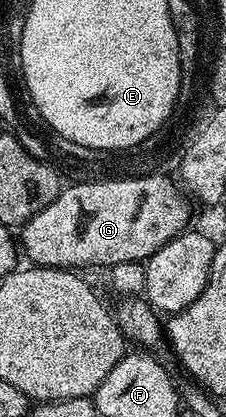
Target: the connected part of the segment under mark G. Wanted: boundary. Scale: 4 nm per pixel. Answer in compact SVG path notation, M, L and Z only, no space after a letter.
M160 174L65 186L59 197L46 205L46 209L34 213L34 217L19 228L18 243L23 258L25 255L29 264L38 267L65 269L111 269L126 261L147 261L154 252L162 249L162 245L166 245L166 241L186 230L188 218L192 215L185 192Z

